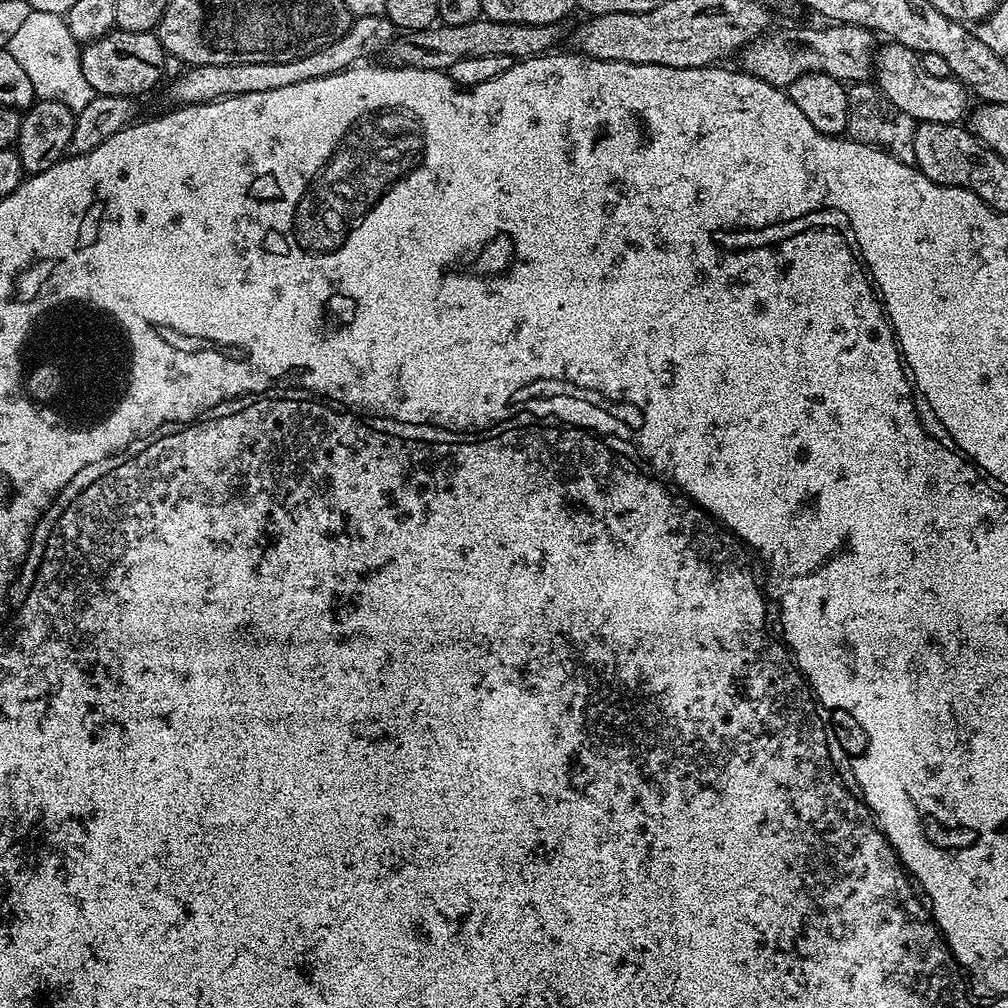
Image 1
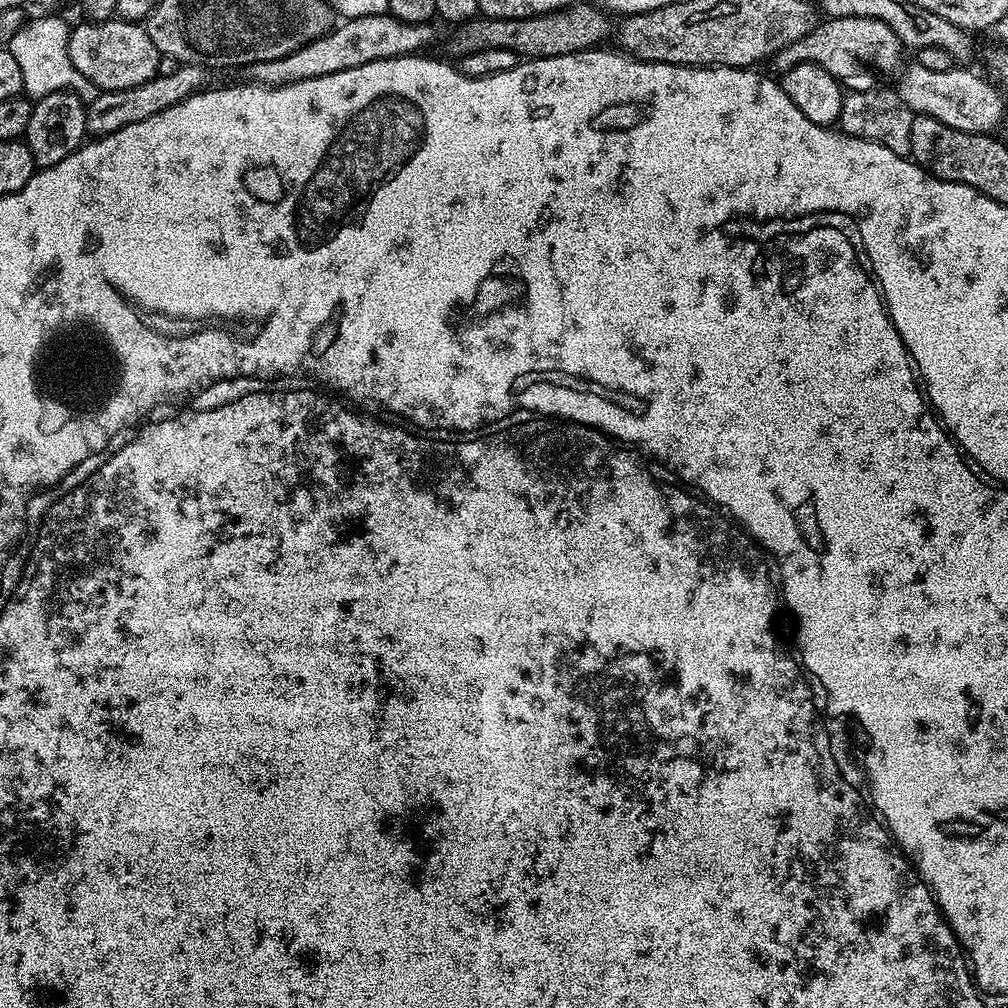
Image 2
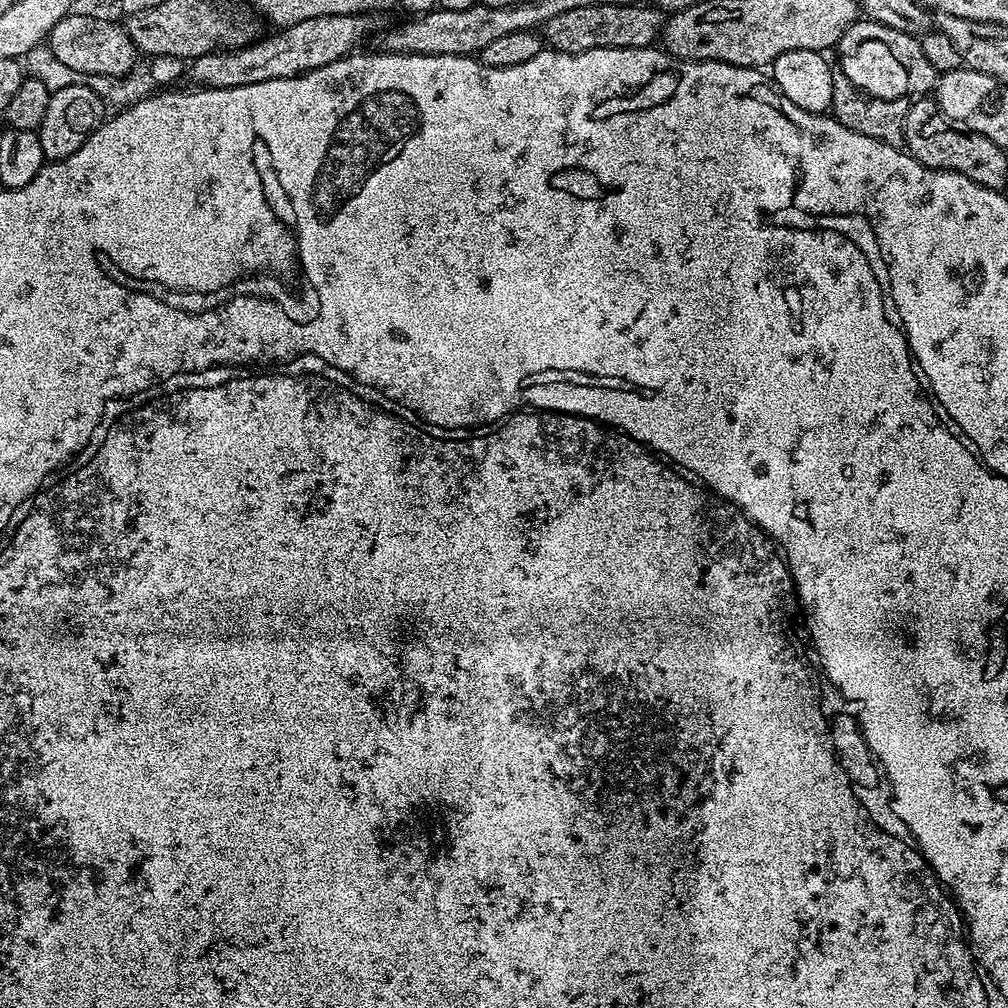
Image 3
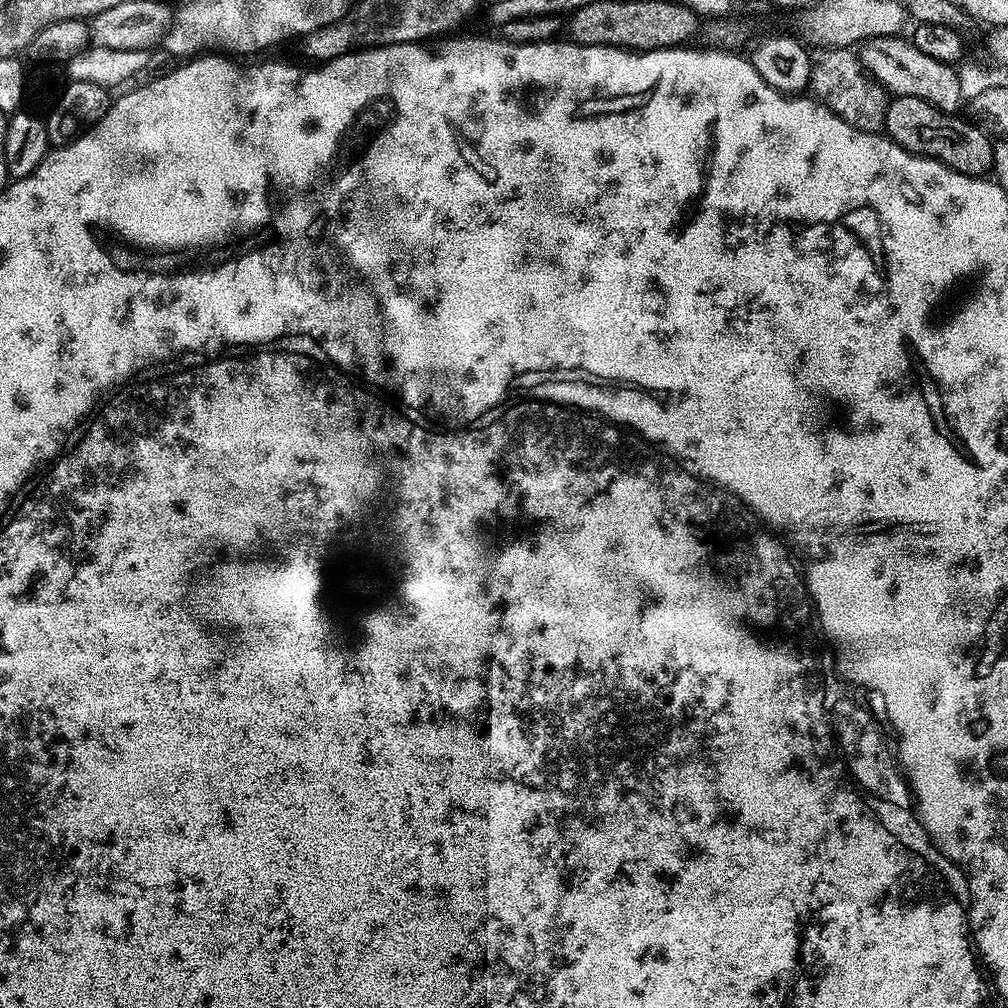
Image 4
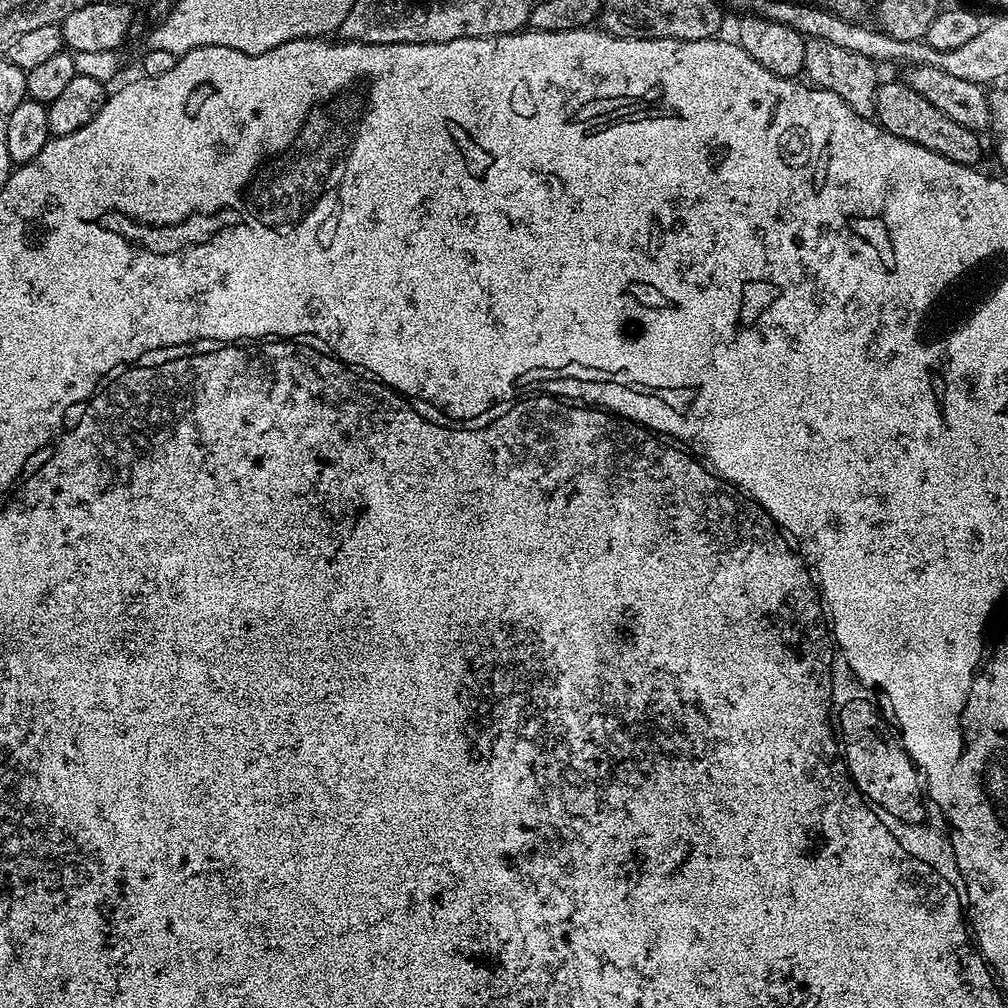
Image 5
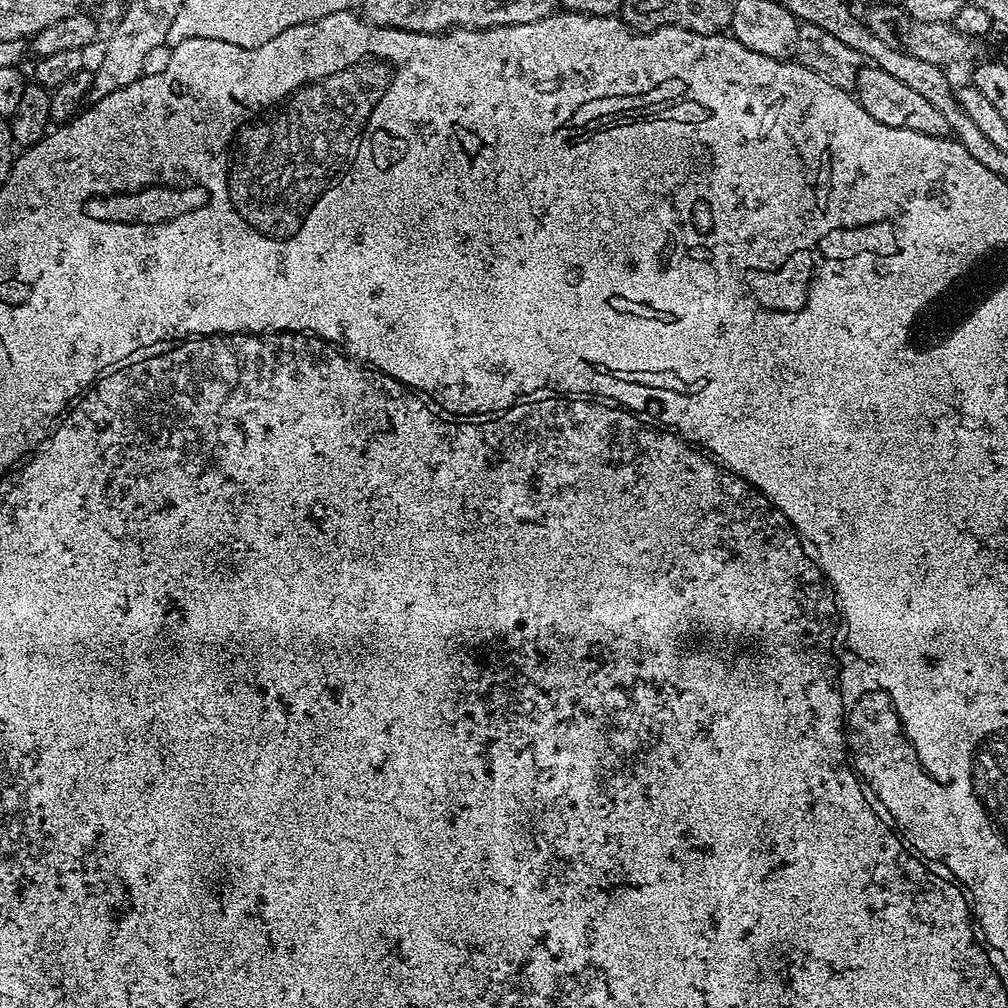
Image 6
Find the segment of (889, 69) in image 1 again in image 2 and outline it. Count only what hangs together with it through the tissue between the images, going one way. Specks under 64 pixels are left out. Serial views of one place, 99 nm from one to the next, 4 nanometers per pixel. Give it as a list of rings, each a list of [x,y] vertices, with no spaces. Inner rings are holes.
[[[912,62],[903,71],[904,81],[898,85],[898,91],[902,102],[906,102],[906,106],[910,106],[914,114],[938,118],[938,122],[946,122],[946,126],[954,126],[954,130],[992,134],[997,131],[995,128],[1004,120],[1005,97],[995,84],[985,79],[979,71],[977,72],[967,72],[960,66],[954,66],[950,70],[926,70],[926,66]]]

